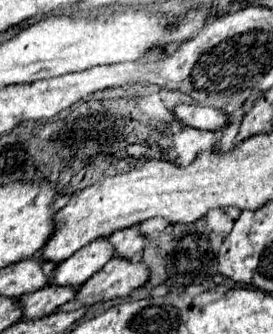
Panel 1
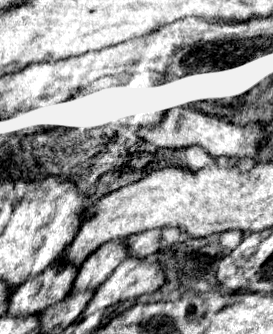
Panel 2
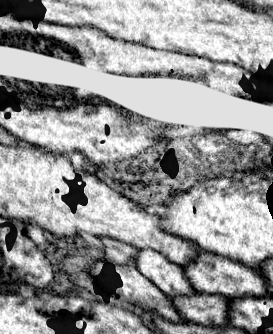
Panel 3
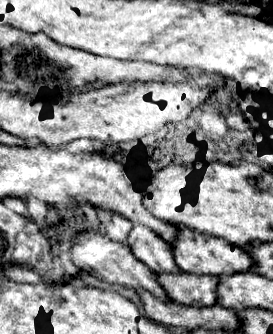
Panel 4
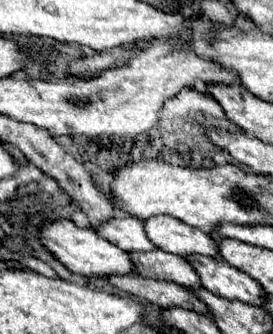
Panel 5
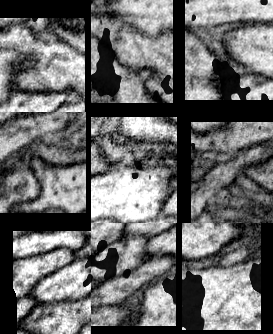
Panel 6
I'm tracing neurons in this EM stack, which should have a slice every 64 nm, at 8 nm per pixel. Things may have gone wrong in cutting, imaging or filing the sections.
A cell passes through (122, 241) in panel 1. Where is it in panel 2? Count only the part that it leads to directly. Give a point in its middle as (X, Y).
(142, 246)

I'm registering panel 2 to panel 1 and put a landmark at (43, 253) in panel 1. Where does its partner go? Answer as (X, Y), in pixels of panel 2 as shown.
(52, 267)

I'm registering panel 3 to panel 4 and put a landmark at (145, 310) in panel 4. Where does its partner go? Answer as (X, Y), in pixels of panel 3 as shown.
(147, 322)

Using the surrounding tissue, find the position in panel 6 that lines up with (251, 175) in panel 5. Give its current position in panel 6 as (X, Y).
(13, 163)

